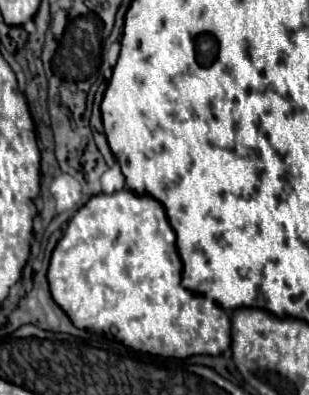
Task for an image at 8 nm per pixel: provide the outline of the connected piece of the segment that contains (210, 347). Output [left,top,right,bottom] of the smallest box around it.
[48,189,230,359]

